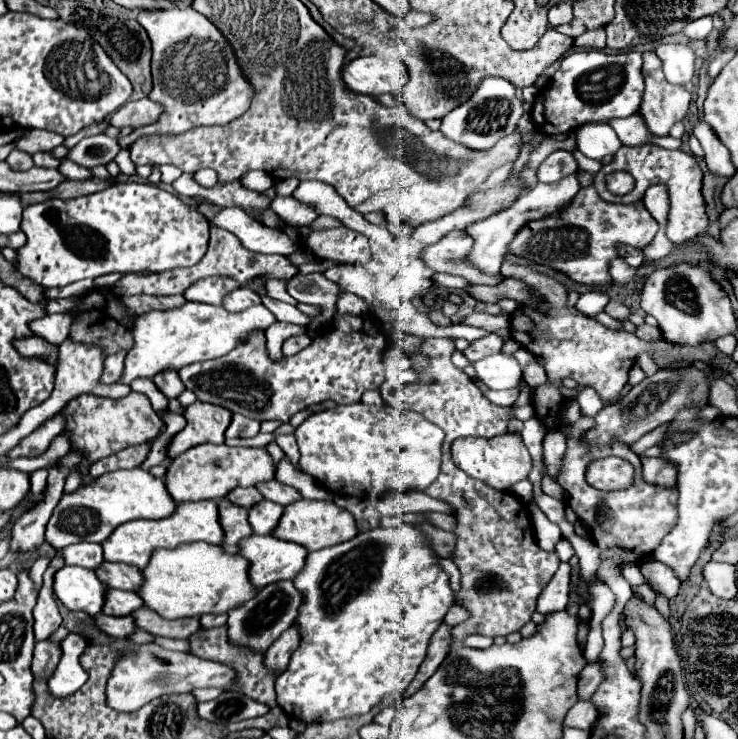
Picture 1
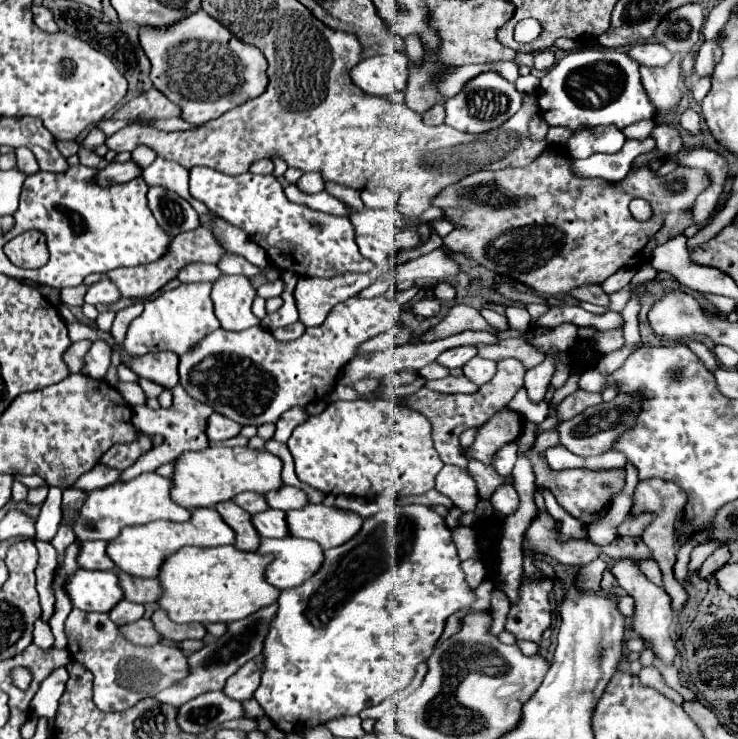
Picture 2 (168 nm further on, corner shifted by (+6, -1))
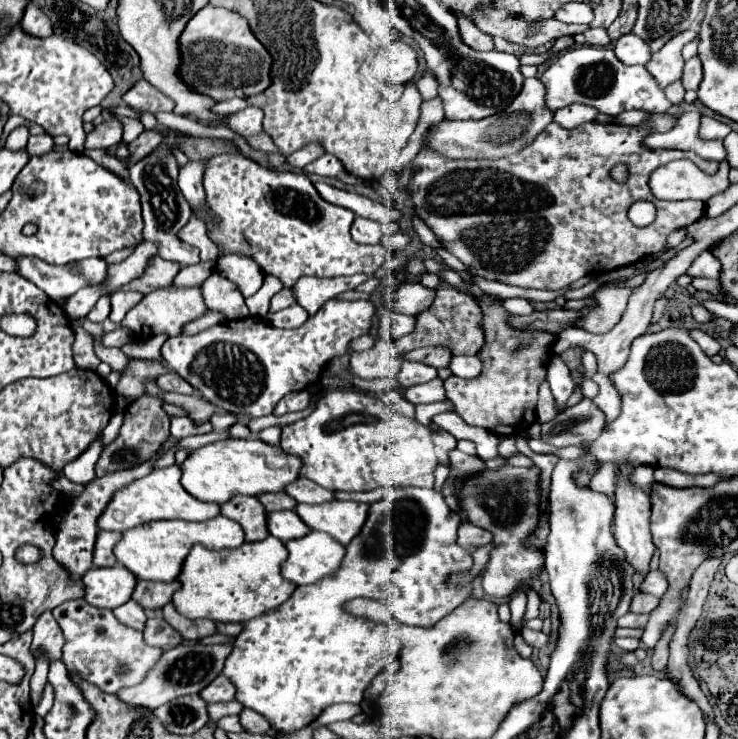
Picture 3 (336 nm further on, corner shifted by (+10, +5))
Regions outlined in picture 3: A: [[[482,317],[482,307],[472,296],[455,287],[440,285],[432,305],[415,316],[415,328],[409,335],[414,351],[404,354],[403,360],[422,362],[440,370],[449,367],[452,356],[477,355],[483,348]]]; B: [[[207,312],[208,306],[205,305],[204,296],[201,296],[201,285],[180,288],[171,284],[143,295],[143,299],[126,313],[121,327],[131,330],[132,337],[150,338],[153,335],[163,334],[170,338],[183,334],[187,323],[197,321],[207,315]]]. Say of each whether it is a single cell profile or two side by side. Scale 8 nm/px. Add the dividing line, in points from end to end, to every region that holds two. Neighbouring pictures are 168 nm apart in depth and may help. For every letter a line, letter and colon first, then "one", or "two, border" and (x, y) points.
A: two, border (414, 349), (421, 346), (442, 345), (449, 348), (453, 355)
B: one

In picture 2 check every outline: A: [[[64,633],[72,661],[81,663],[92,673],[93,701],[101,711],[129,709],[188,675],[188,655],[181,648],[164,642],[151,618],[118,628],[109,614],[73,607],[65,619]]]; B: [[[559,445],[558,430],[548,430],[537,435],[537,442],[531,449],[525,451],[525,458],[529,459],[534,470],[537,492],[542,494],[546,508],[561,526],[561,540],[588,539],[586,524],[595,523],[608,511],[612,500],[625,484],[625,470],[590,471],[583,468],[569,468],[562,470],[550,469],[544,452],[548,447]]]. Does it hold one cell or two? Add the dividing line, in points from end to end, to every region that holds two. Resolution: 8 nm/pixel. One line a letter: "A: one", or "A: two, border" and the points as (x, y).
A: two, border (119, 627), (136, 644), (154, 645), (161, 641), (163, 642)
B: two, border (537, 488), (541, 485), (546, 487), (565, 510), (585, 524)

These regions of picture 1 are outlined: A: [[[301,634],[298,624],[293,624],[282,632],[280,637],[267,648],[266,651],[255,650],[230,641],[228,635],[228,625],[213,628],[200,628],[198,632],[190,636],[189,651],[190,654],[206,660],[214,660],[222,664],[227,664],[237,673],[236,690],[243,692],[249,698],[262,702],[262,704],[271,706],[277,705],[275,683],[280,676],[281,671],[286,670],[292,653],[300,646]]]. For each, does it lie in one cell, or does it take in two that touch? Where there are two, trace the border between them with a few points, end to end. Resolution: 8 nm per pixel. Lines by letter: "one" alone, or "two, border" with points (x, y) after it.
A: two, border (265, 651), (263, 662), (268, 667), (280, 671)

